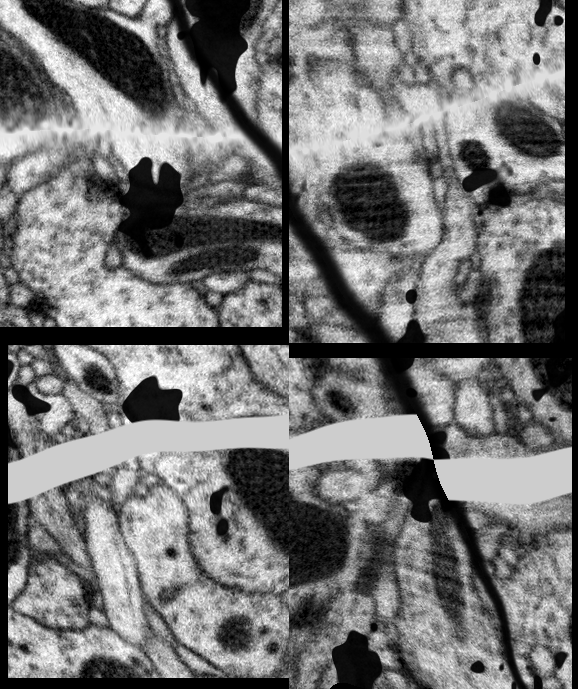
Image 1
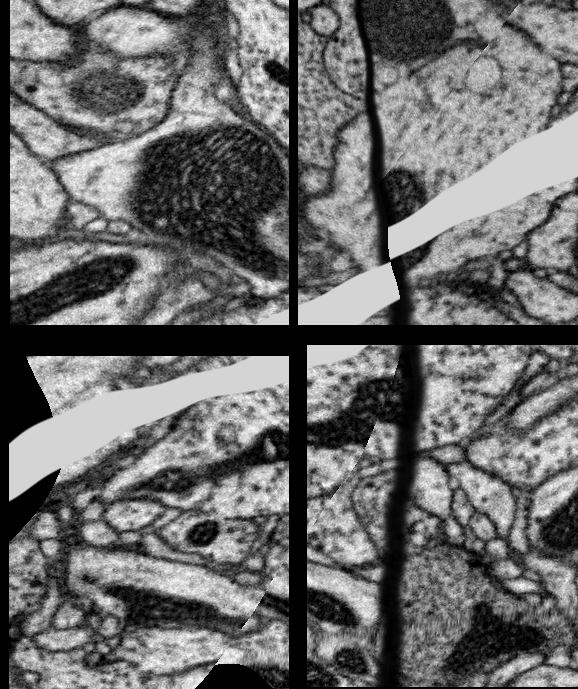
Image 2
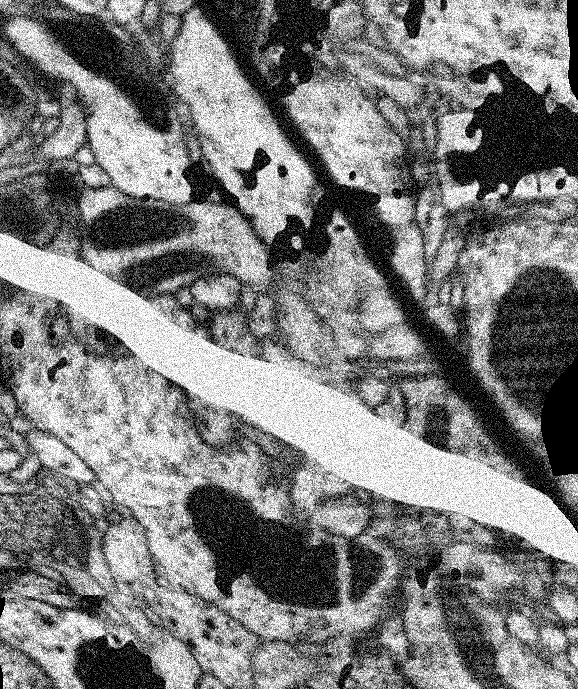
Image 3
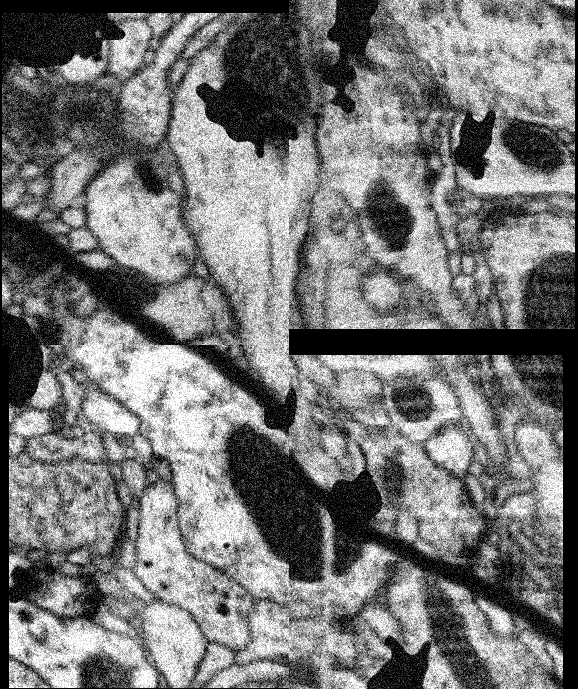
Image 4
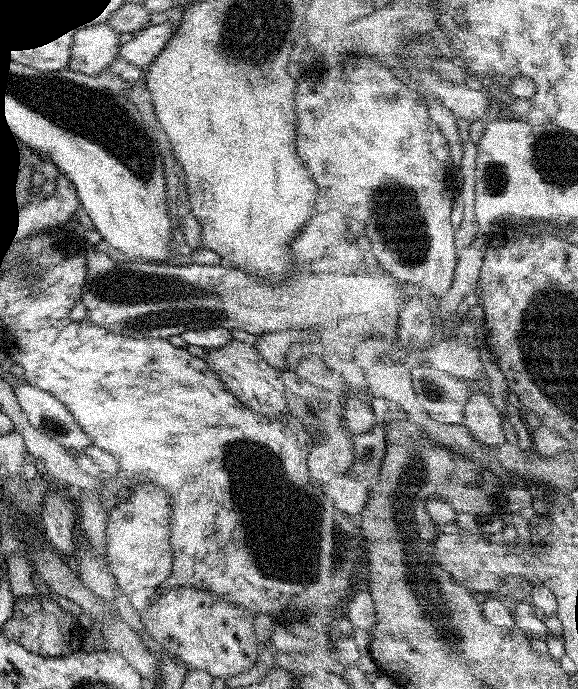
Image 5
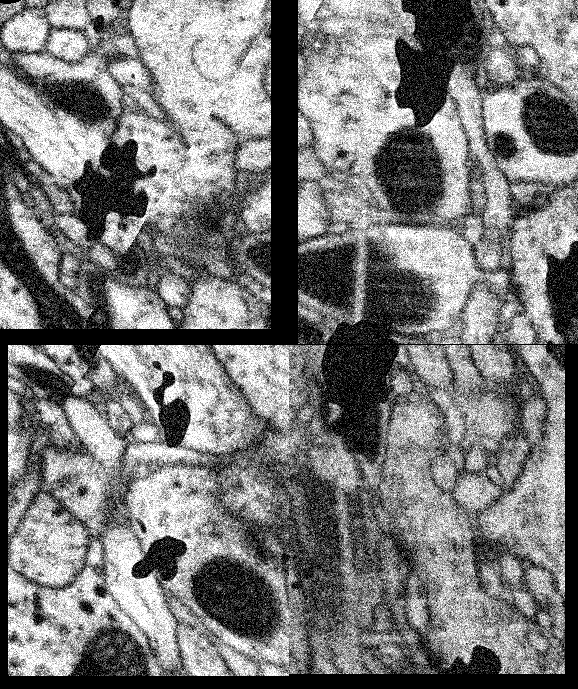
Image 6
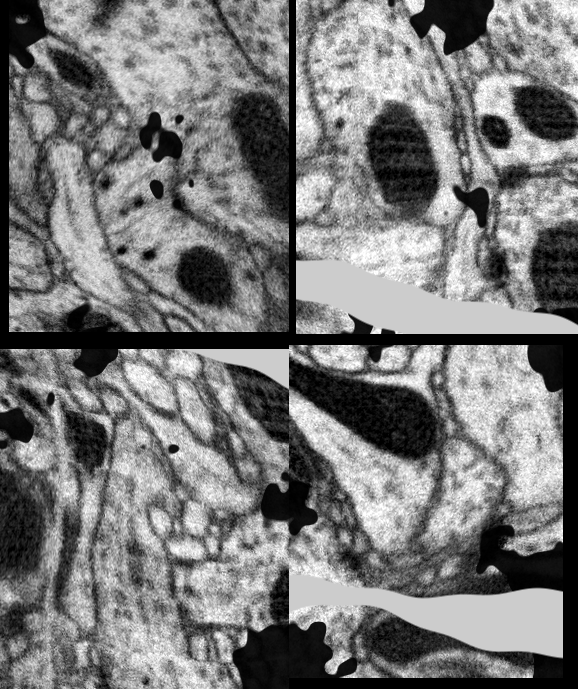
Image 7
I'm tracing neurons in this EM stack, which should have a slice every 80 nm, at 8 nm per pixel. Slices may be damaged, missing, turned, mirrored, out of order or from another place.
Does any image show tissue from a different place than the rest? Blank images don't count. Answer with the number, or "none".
2

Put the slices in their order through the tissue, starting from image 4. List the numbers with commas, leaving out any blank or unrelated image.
4, 3, 5, 1, 7, 6

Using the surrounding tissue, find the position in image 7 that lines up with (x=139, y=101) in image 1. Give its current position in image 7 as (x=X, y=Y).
(x=407, y=456)

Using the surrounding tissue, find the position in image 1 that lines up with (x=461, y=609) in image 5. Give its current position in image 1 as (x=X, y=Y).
(x=483, y=642)

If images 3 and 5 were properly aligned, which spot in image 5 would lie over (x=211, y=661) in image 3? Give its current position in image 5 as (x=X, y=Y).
(x=199, y=652)

